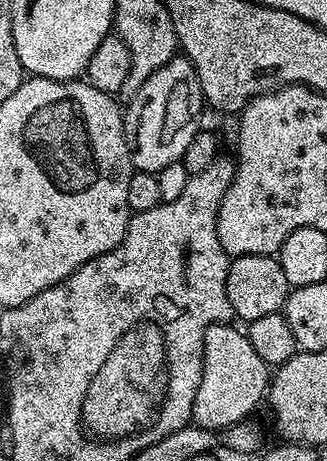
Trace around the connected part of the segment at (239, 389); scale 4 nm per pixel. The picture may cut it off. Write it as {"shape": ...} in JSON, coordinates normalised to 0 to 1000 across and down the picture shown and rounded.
{"shape":[[[709,701],[648,703],[633,716],[621,742],[621,820],[609,829],[609,846],[596,855],[587,918],[609,928],[642,928],[651,937],[673,937],[682,928],[719,924],[719,915],[765,909],[786,885],[786,874],[813,866],[829,822],[829,798],[780,768],[758,727]]]}

